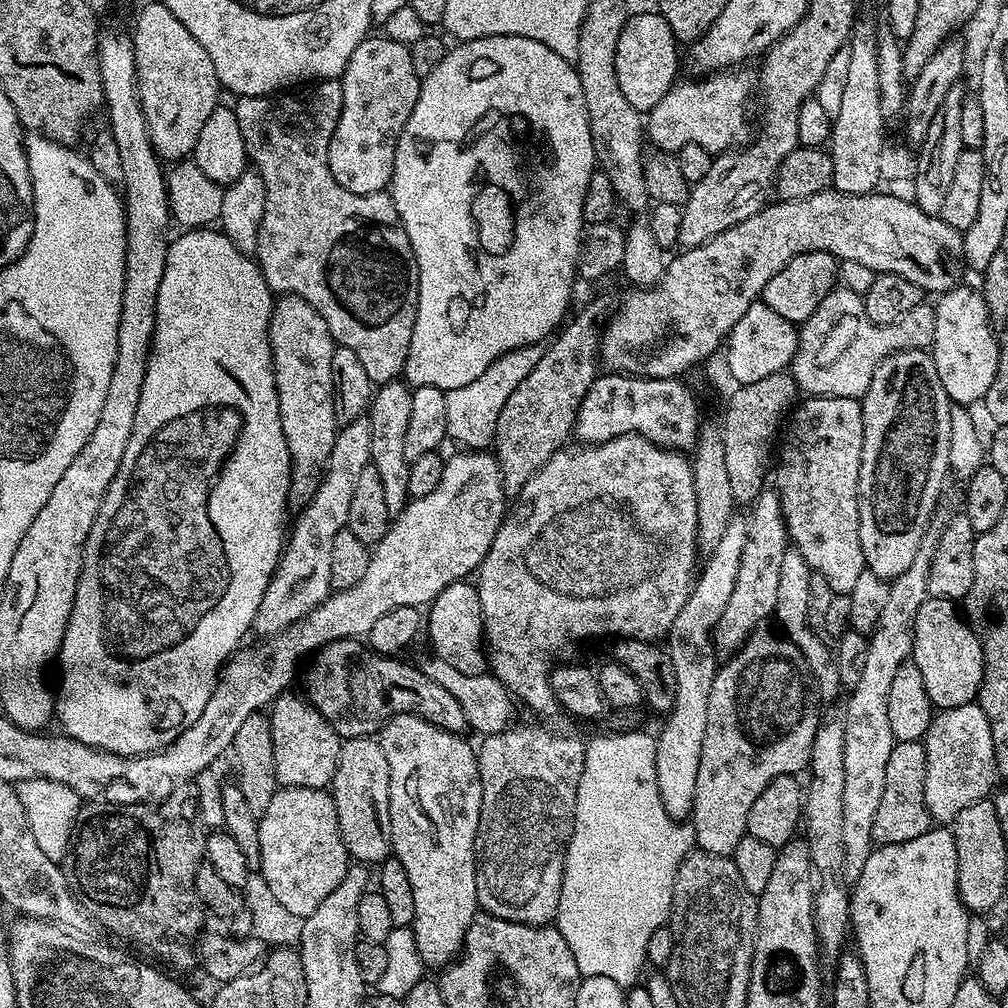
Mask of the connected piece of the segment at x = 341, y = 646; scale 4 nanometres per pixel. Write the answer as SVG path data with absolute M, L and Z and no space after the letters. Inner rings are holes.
M359 639L330 642L311 657L310 663L307 699L341 738L375 737L388 721L405 714L420 715L447 732L460 734L468 728L462 706L427 676L423 667L403 664L400 658L377 656Z

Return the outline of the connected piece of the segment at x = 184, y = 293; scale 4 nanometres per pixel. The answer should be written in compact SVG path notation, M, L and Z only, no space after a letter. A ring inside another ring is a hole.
M192 226L180 237L173 239L166 250L166 270L162 270L162 286L158 286L156 299L156 329L152 335L152 351L148 354L146 378L142 382L142 398L138 398L138 414L134 414L134 431L130 434L130 442L126 442L126 454L122 454L122 466L118 466L118 474L114 474L114 482L104 495L102 506L98 510L98 518L94 518L94 526L86 538L82 570L78 578L78 590L74 594L74 606L70 614L70 622L66 626L66 634L62 638L58 668L60 664L60 692L54 696L54 716L62 727L63 735L74 738L91 748L101 748L103 752L113 752L119 756L146 756L150 752L158 752L168 744L174 743L186 729L198 722L198 714L206 710L206 702L210 702L210 694L216 685L216 678L220 675L225 660L245 643L244 635L253 631L252 623L258 614L258 606L262 606L262 594L266 594L266 586L272 581L273 574L280 561L280 554L286 543L286 524L284 528L284 515L290 505L290 489L292 487L292 455L286 446L286 434L282 434L282 418L278 414L278 390L272 369L272 351L268 341L268 327L272 317L274 293L272 287L266 282L259 264L249 253L243 252L222 230L212 226Z

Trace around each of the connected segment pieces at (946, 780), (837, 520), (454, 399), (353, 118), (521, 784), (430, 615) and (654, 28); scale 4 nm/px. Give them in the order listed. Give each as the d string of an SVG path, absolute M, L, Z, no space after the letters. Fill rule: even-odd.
M979 703L937 711L922 743L926 750L924 797L933 821L951 822L966 810L966 806L974 806L974 802L993 795L992 783L998 780L994 738L990 722L986 722L986 714L982 714Z
M808 396L795 405L792 421L780 444L780 465L775 465L774 487L780 493L784 525L791 547L802 554L816 576L826 578L830 590L847 594L854 590L858 574L866 570L860 537L860 491L858 478L862 466L862 403L854 398Z
M528 344L525 348L515 348L513 352L507 352L498 357L486 370L486 374L468 380L457 388L447 389L444 393L447 437L468 450L487 449L495 441L498 416L502 414L502 406L506 406L510 394L514 394L522 378L526 378L526 374L530 374L530 370L538 366L543 353L544 348L540 344Z
M369 34L356 47L354 54L350 54L350 62L344 67L344 74L340 80L342 114L330 138L328 151L330 174L334 174L334 182L338 182L342 190L350 190L350 194L374 194L385 191L391 185L396 143L410 114L414 114L414 102L418 102L421 79L418 74L414 74L414 66L410 66L408 45L394 42L389 36Z
M528 724L525 728L509 726L505 732L499 732L493 736L485 736L478 744L478 770L482 782L482 810L478 818L478 834L476 835L476 885L478 886L477 905L487 915L494 918L502 918L518 924L535 924L548 926L555 921L558 902L562 894L562 878L564 877L564 859L568 853L568 843L574 830L574 818L576 817L576 795L578 794L578 782L582 780L584 769L585 741L576 736L563 736L552 728L539 728L536 724Z
M467 579L455 580L446 585L442 594L438 594L426 612L426 636L432 643L435 659L454 666L462 674L485 675L488 657L484 643L484 615L480 590L475 583Z
M659 11L629 15L626 26L622 26L622 35L618 37L618 50L614 50L614 71L618 74L618 90L622 90L626 102L630 102L634 110L647 114L677 83L676 48L678 41Z

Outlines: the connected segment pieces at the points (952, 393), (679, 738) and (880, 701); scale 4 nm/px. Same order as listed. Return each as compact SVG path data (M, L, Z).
M957 286L948 292L939 293L934 307L934 338L932 339L931 354L934 370L938 370L938 379L942 382L942 390L946 390L949 400L956 406L979 405L990 390L990 382L994 382L994 374L998 374L998 354L1000 342L997 333L992 332L993 321L988 314L988 304L979 291L972 288Z
M733 515L732 520L718 538L718 546L707 553L708 561L703 561L698 575L692 585L692 592L686 600L686 606L674 618L674 626L670 626L666 637L666 651L674 666L674 706L667 713L664 729L656 736L656 777L658 778L658 794L662 798L662 806L666 806L666 814L677 822L684 822L691 817L694 806L694 786L698 786L698 762L702 758L702 738L706 738L706 714L710 707L710 686L714 686L718 657L712 644L712 629L718 626L718 618L722 618L722 610L726 610L726 602L730 602L730 593L734 590L734 578L738 578L738 562L742 560L742 549L746 546L748 521L743 515Z
M936 526L929 527L918 546L918 554L914 554L914 562L910 562L910 567L904 570L896 580L891 581L890 595L886 597L886 606L868 636L868 649L866 650L863 673L858 681L858 686L854 686L850 690L849 696L852 697L848 700L848 709L842 712L845 734L842 766L846 778L842 789L842 846L844 847L844 878L848 882L856 881L862 874L862 866L866 866L866 858L870 858L874 847L872 839L874 814L878 814L878 802L882 802L882 790L886 786L886 761L890 758L890 750L894 743L890 734L890 717L886 714L886 702L898 666L902 666L912 655L914 618L918 614L922 602L929 599L930 562L934 558L939 541L940 528Z

